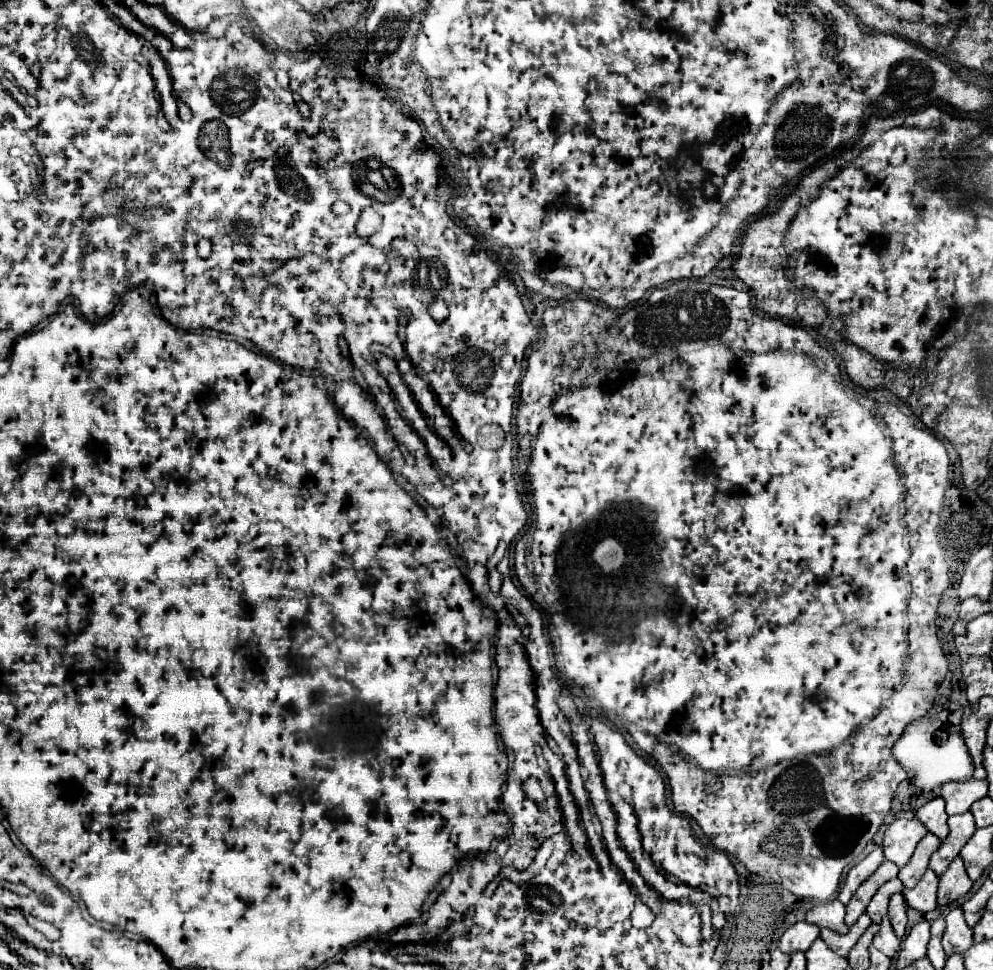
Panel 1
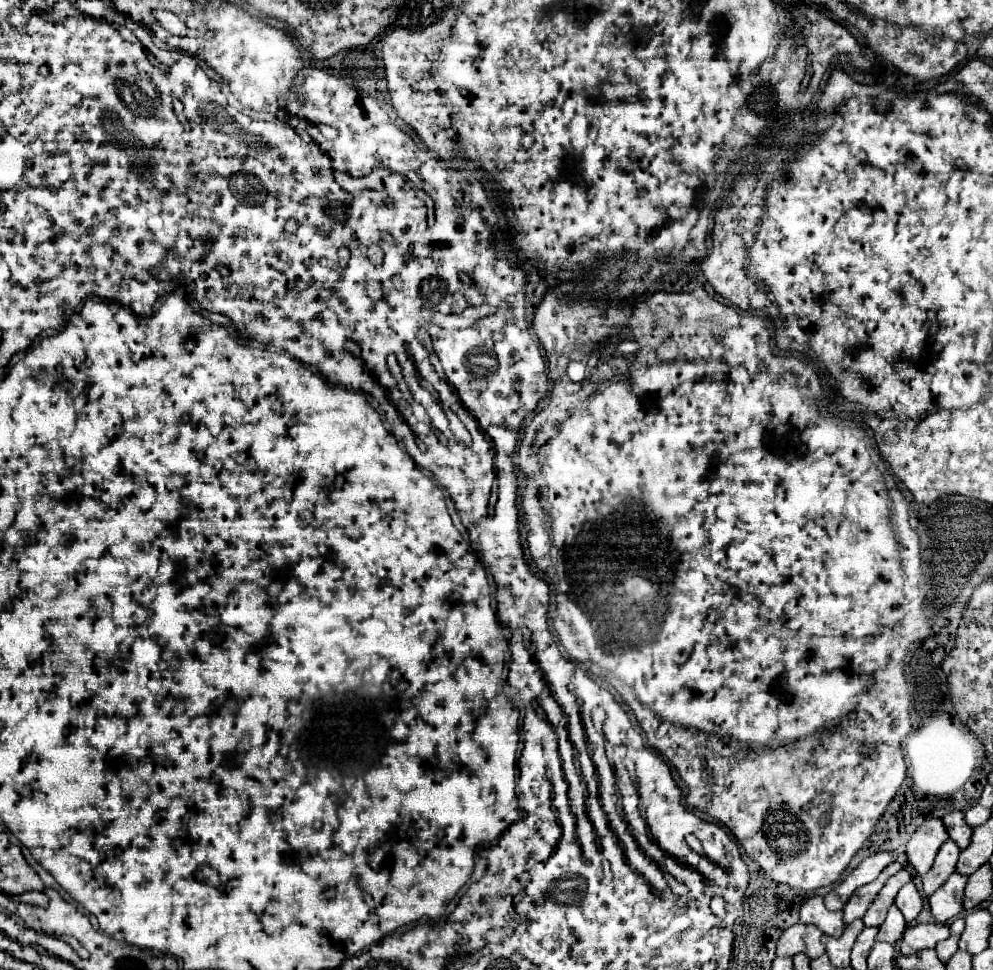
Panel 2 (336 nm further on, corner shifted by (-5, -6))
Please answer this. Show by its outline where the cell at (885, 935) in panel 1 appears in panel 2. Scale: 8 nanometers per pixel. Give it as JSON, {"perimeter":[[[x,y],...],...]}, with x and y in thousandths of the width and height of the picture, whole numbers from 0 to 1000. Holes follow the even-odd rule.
{"perimeter":[[[898,933],[894,937],[892,949],[888,952],[888,956],[886,956],[884,964],[882,964],[882,970],[892,970],[892,972],[900,974],[908,966],[910,958],[912,958],[912,949],[910,949],[908,941],[902,937],[902,933]]]}

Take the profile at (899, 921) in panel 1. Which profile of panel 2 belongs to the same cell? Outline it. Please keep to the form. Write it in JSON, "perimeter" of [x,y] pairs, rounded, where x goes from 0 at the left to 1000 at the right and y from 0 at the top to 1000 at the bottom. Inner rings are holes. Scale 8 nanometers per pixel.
{"perimeter":[[[918,908],[912,910],[906,916],[906,921],[902,923],[902,935],[908,939],[912,952],[922,947],[924,941],[928,939],[928,925],[926,925],[926,921],[924,921],[924,916],[922,916],[922,912]]]}

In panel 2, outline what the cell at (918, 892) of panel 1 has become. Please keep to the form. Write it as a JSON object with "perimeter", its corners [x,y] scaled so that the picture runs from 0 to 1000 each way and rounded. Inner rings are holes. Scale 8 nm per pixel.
{"perimeter":[[[959,900],[957,906],[941,923],[937,923],[935,931],[937,931],[939,943],[943,945],[945,952],[953,952],[971,939],[969,929],[971,929],[973,908],[975,908],[973,902]]]}

